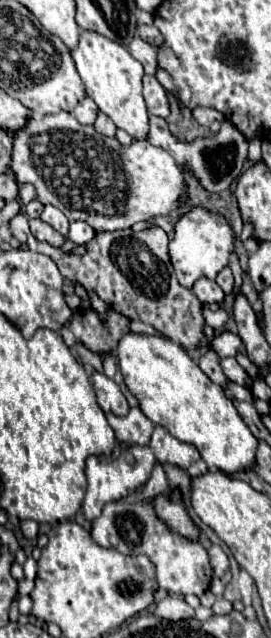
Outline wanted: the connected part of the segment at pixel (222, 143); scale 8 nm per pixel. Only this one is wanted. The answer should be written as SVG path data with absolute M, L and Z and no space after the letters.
M149 116L149 134L147 140L153 146L161 146L165 148L177 164L185 164L193 170L193 174L199 178L199 182L203 184L205 190L209 192L221 192L227 190L231 186L231 182L241 174L243 170L243 162L247 160L247 138L229 122L225 120L219 134L213 134L209 138L197 138L189 144L179 142L167 128L167 122L159 116Z

